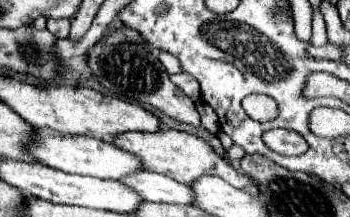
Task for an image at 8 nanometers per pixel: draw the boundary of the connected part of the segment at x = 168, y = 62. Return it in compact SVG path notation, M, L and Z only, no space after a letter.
M161 51L159 53L159 61L163 63L163 67L169 71L169 73L183 73L183 69L181 69L181 63L171 55L171 53L167 53L167 51Z

